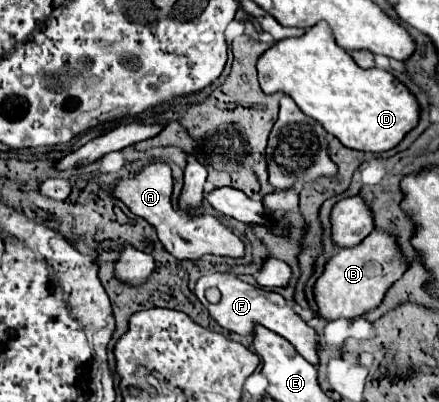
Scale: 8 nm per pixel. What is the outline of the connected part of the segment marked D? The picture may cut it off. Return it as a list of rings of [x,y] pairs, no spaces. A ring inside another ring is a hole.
[[[317,24],[309,28],[301,38],[285,38],[275,42],[257,62],[259,84],[265,94],[283,92],[295,100],[295,104],[309,118],[317,120],[329,134],[339,138],[339,142],[347,148],[361,152],[387,152],[395,148],[407,132],[411,132],[419,122],[419,102],[409,92],[409,88],[399,82],[393,74],[373,68],[363,70],[355,64],[355,60],[335,44],[331,30],[327,24]]]

